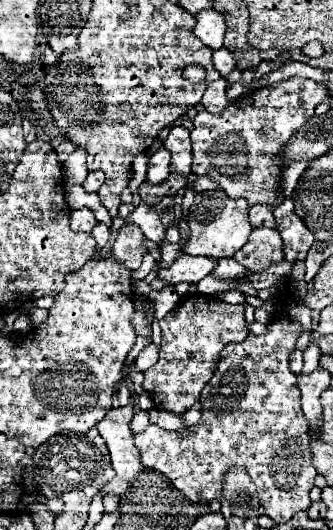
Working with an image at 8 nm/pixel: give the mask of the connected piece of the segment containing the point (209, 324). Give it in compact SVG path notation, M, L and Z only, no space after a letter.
M189 294L159 320L161 326L161 346L159 362L145 372L143 388L151 396L157 410L187 412L195 402L199 402L203 386L211 380L213 370L219 362L219 352L229 342L243 342L247 338L247 326L243 318L245 304L227 304L215 296Z

